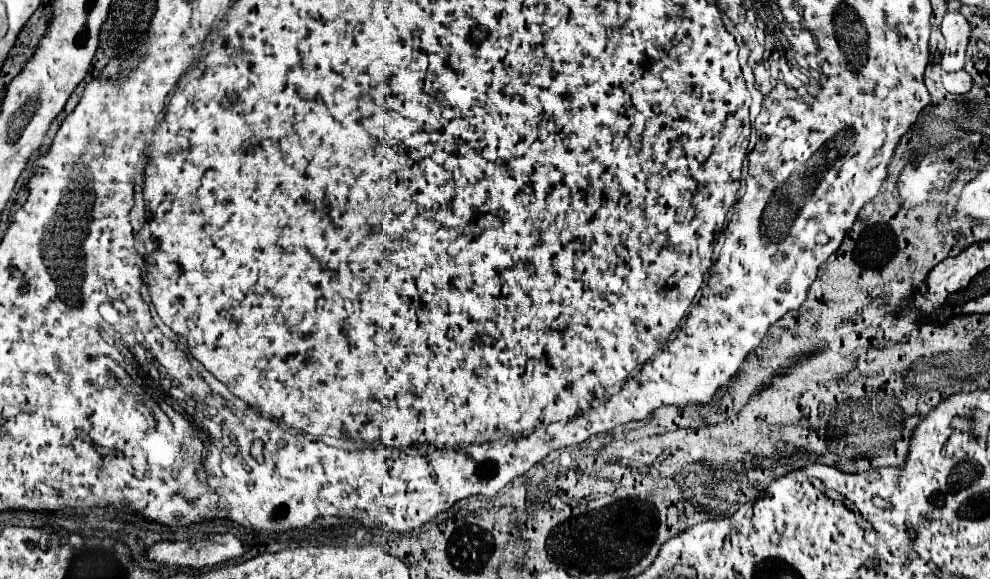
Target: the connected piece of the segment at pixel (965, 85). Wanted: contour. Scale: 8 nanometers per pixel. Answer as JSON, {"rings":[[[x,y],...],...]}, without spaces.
{"rings":[[[944,73],[942,83],[948,93],[968,93],[968,89],[972,87],[968,73]]]}

